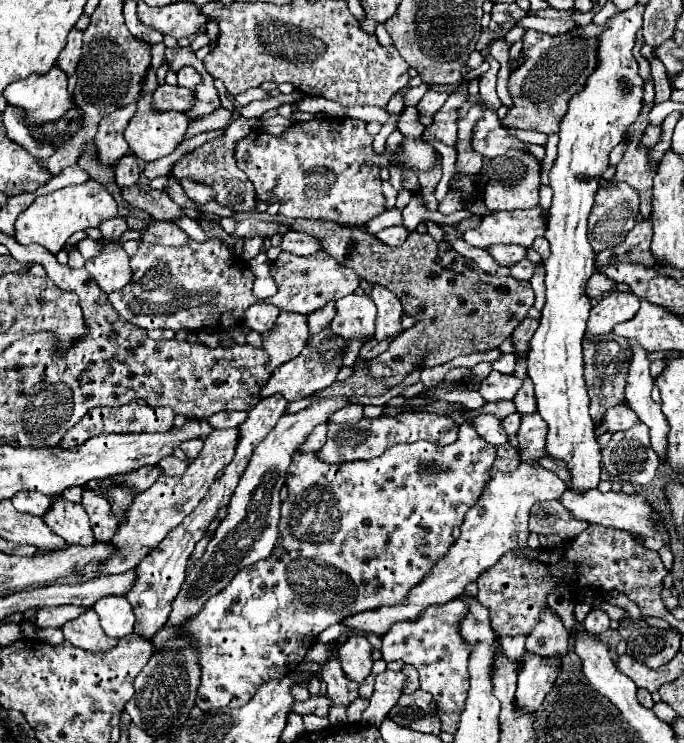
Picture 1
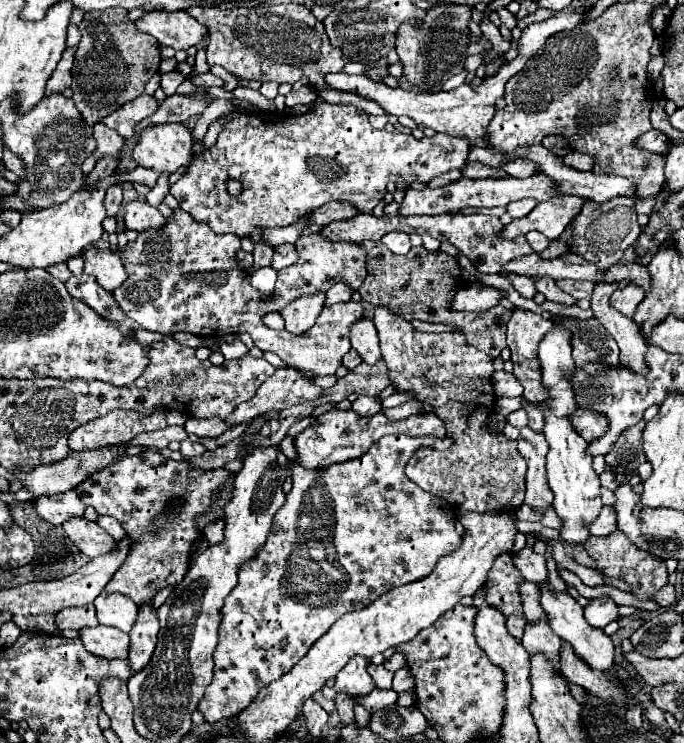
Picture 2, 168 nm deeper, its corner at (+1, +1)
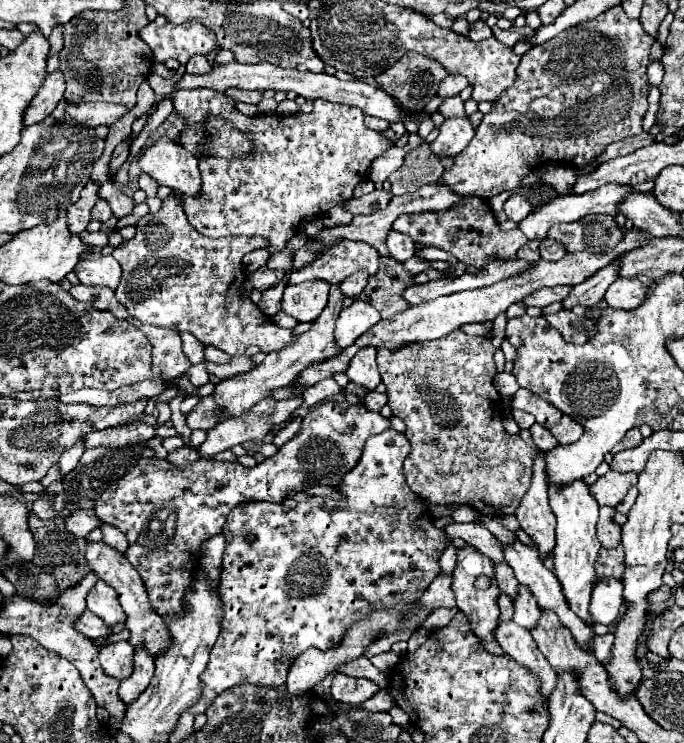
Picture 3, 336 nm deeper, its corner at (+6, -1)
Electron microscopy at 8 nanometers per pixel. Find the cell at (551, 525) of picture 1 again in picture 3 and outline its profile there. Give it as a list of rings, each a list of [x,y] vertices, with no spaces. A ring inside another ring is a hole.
[[[600,507],[600,519],[596,525],[597,537],[602,547],[616,547],[621,543],[621,525],[614,521],[612,507]]]

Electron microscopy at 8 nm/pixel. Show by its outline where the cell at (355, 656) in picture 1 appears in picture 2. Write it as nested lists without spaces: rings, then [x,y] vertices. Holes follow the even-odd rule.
[[[353,657],[349,661],[349,665],[345,665],[337,673],[335,685],[333,685],[335,693],[345,693],[351,697],[367,695],[373,689],[375,689],[375,683],[373,683],[371,675],[367,673],[367,661],[363,657]]]

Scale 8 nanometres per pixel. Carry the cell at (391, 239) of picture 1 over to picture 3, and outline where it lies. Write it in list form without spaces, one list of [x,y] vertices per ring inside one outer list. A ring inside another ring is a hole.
[[[390,231],[388,233],[388,239],[386,239],[386,245],[388,245],[388,251],[390,255],[396,259],[396,261],[408,261],[412,255],[414,255],[414,243],[408,235],[404,233],[396,233],[396,231]]]

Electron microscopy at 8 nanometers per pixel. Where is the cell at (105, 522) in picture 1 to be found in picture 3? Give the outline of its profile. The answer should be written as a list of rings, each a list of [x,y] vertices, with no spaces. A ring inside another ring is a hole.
[[[104,523],[100,529],[102,529],[102,533],[104,533],[104,543],[112,545],[112,547],[118,549],[120,553],[126,551],[128,541],[126,541],[126,537],[124,537],[124,533],[122,533],[120,529],[116,529],[116,527],[112,527],[112,525],[106,525],[106,523]]]

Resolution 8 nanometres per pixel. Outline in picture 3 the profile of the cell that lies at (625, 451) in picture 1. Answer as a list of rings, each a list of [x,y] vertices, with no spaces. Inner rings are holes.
[[[634,427],[634,429],[630,429],[630,431],[624,435],[624,439],[620,441],[620,445],[616,445],[614,449],[624,451],[624,449],[628,449],[628,447],[636,447],[636,445],[640,445],[640,443],[642,443],[640,429],[638,429],[638,427]]]

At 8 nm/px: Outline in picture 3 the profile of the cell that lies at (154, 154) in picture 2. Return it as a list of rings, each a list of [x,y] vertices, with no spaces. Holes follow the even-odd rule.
[[[160,137],[154,145],[144,147],[138,155],[138,167],[156,179],[158,185],[166,185],[172,191],[196,195],[200,191],[198,161],[184,147],[170,137]]]

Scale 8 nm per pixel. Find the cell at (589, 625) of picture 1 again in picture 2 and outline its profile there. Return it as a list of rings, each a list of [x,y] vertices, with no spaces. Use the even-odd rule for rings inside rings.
[[[599,597],[589,601],[589,605],[585,607],[585,619],[591,623],[591,627],[599,627],[603,629],[605,625],[609,625],[611,621],[619,619],[619,609],[617,603],[609,597]]]

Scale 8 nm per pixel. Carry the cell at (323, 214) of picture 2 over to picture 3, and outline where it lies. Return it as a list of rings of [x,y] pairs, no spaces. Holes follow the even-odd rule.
[[[376,189],[374,193],[364,195],[360,199],[350,199],[346,203],[340,203],[340,207],[350,211],[352,215],[366,215],[366,213],[374,213],[374,211],[382,209],[384,205],[388,205],[390,199],[392,199],[392,193],[388,193],[384,189]]]

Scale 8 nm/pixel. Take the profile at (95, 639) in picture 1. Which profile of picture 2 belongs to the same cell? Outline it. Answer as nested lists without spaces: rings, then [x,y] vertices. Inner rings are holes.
[[[87,627],[79,633],[81,643],[91,655],[99,655],[103,659],[127,659],[129,653],[129,635],[117,631],[115,627]]]

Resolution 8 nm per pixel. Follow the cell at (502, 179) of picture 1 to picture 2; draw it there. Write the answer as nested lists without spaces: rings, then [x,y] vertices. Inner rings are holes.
[[[521,199],[521,201],[513,201],[507,205],[507,213],[513,217],[513,219],[521,219],[521,217],[527,217],[533,209],[535,209],[535,199]]]

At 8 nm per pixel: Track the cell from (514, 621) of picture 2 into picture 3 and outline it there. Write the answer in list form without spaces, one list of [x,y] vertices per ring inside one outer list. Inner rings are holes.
[[[502,593],[502,595],[498,597],[498,605],[500,605],[500,611],[502,611],[500,619],[502,619],[502,621],[510,621],[510,619],[512,619],[512,615],[514,615],[512,599],[510,599],[506,593]]]

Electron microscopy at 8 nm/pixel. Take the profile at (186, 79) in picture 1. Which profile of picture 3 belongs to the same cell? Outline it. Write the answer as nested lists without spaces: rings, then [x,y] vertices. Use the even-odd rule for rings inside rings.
[[[228,89],[226,95],[234,101],[244,101],[244,103],[258,103],[262,99],[260,91],[250,91],[250,89]]]

